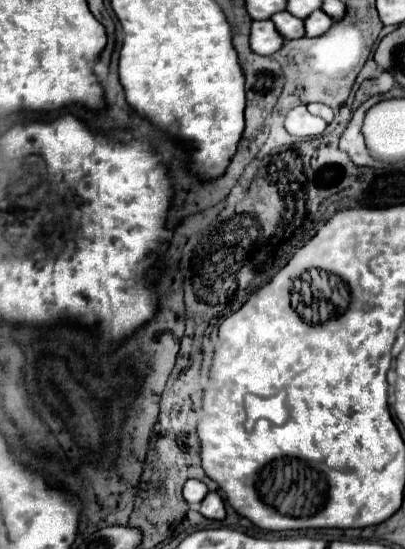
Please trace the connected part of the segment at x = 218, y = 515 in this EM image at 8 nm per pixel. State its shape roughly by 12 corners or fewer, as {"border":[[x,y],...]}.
{"border":[[208,493],[200,513],[208,519],[224,519],[226,509],[218,493]]}

